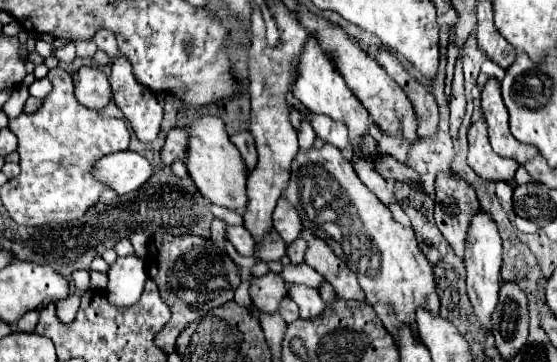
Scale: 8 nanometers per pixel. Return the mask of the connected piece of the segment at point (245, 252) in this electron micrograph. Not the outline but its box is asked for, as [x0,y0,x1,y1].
[228,226,256,256]

